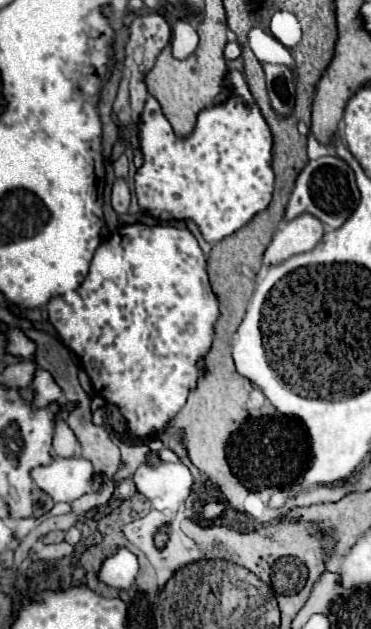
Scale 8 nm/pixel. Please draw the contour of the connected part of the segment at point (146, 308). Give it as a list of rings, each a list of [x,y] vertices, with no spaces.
[[[136,223],[122,225],[96,249],[84,283],[72,293],[52,297],[48,317],[62,341],[82,359],[96,393],[122,411],[132,435],[146,437],[164,429],[184,407],[190,387],[198,385],[198,363],[212,347],[220,309],[208,281],[206,257],[190,229]]]

